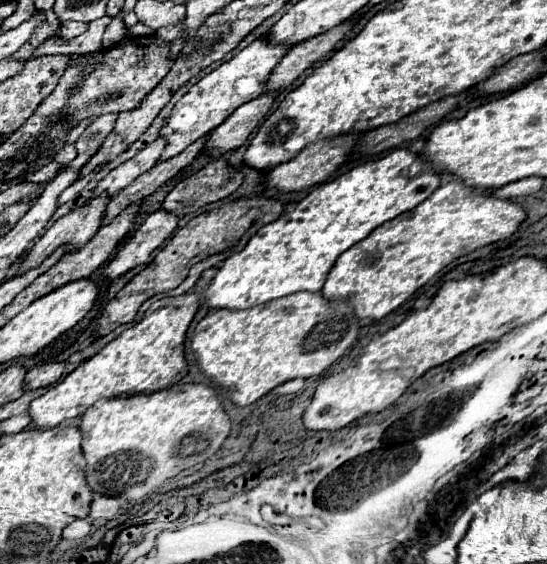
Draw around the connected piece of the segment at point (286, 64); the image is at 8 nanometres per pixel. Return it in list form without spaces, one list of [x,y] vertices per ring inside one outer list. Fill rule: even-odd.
[[[344,21],[338,27],[334,27],[334,29],[322,33],[318,37],[312,37],[312,39],[292,47],[288,51],[288,55],[282,57],[282,61],[268,75],[266,91],[282,91],[282,89],[290,87],[302,75],[302,71],[306,71],[316,61],[326,57],[344,39],[344,35],[352,27],[354,27],[354,23]]]

